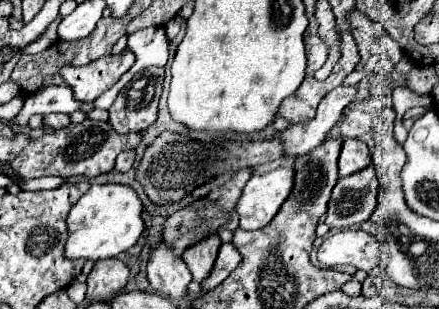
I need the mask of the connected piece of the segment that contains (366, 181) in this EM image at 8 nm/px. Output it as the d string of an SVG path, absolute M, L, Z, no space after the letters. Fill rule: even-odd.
M375 167L339 179L329 199L325 223L333 229L345 229L367 221L371 211L375 211L377 189L379 181L375 179Z

